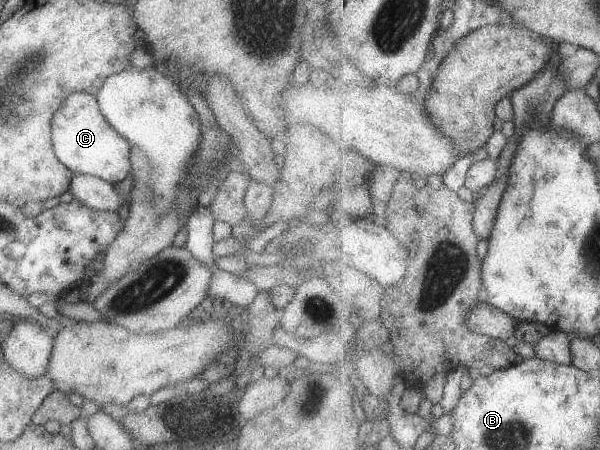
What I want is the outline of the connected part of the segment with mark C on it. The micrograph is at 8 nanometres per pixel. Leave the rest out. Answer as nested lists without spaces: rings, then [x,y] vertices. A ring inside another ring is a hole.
[[[74,92],[63,101],[53,115],[53,149],[55,156],[74,175],[88,174],[109,184],[125,180],[132,166],[129,160],[131,145],[113,130],[100,113],[96,97],[84,92]]]

